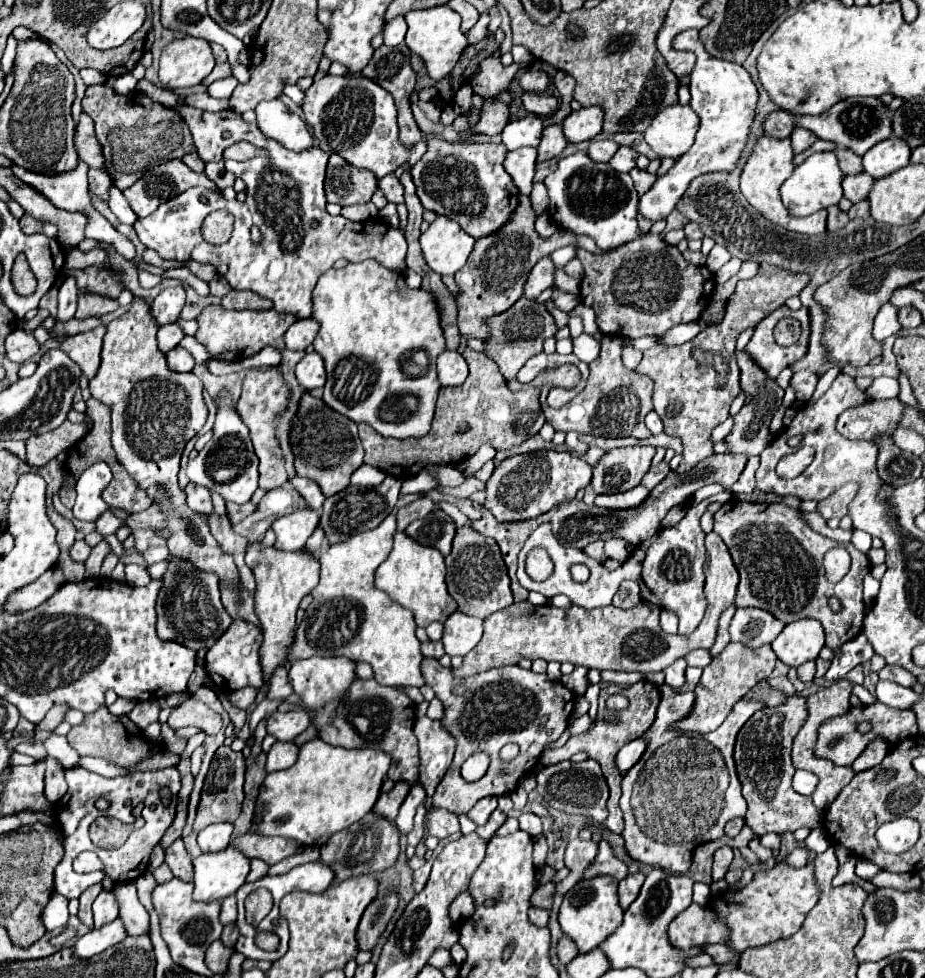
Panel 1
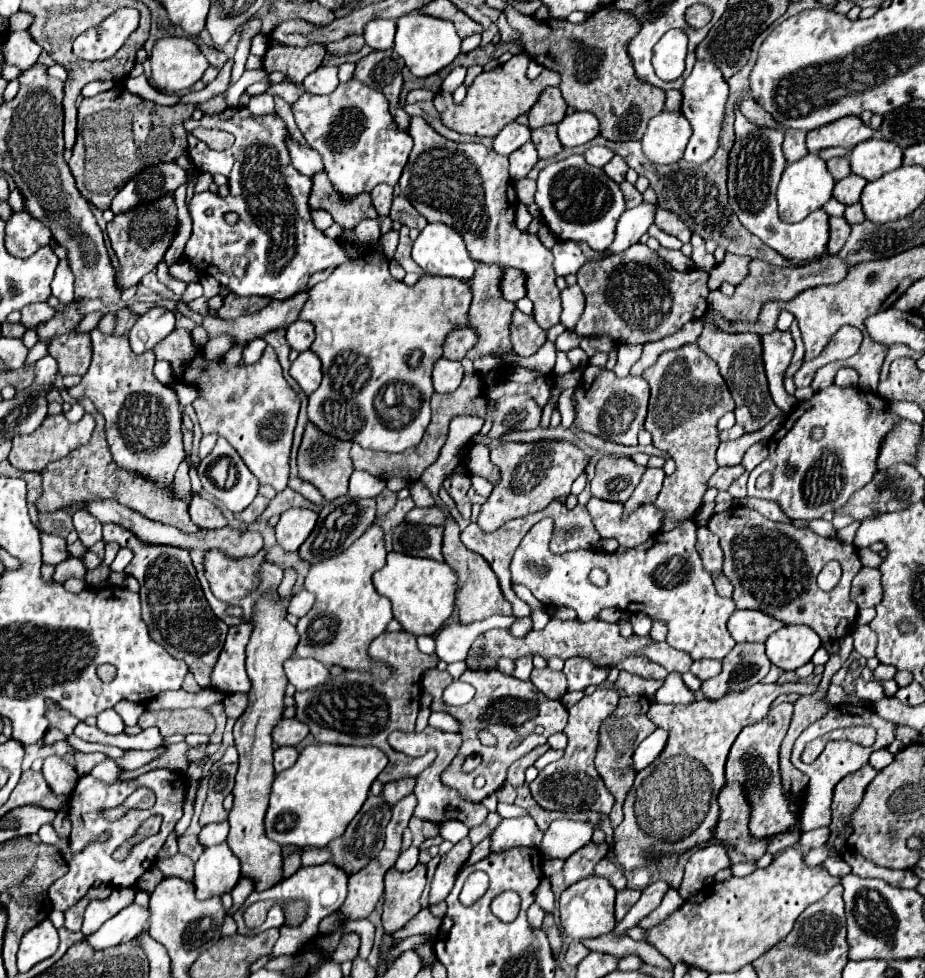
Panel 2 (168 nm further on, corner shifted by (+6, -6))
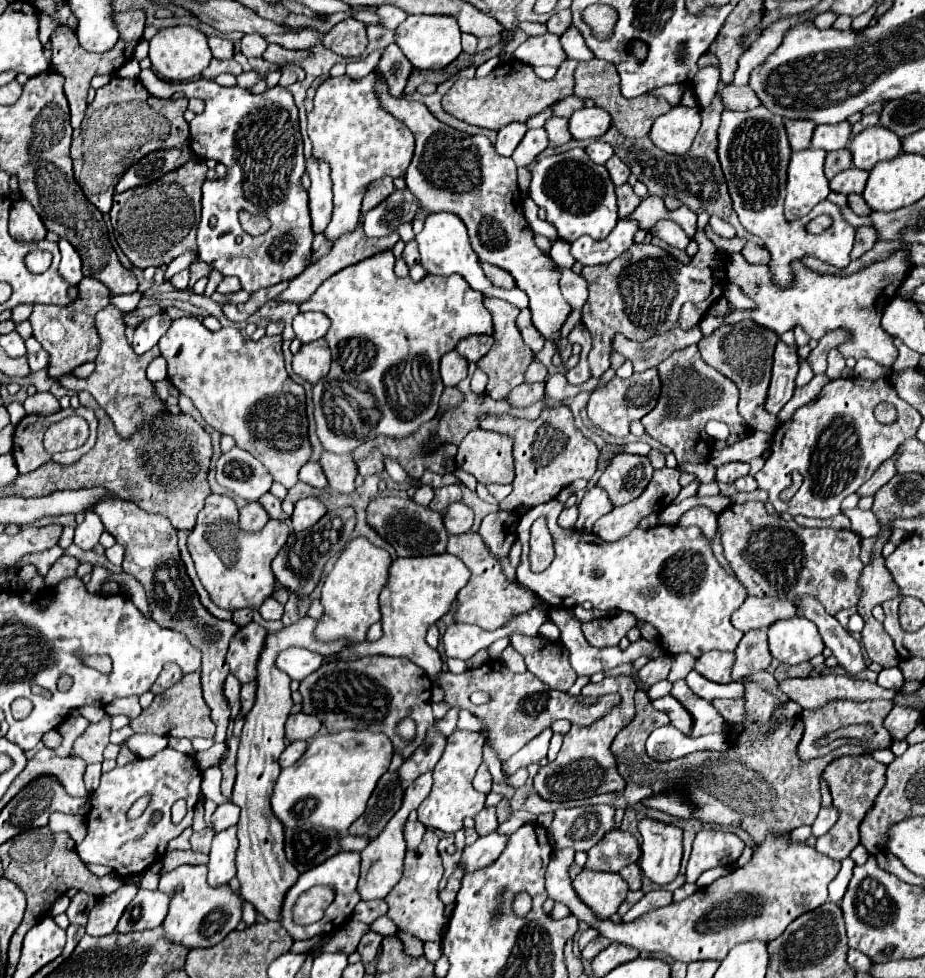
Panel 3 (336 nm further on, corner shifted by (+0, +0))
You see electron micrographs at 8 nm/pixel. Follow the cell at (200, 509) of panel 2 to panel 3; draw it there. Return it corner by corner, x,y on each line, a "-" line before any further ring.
210,494
206,498
206,506
198,512
196,526
190,530
186,542
196,574
210,600
224,610
258,610
262,602
274,592
276,578
270,570
270,564
286,542
288,532
290,528
284,522
270,518
262,530
256,534
246,534
238,524
236,502
226,494

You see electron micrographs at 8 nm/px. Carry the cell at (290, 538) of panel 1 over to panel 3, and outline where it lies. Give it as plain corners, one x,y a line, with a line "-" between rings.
302,498
296,502
294,506
294,514
292,514
292,530
300,532
306,528
312,528
324,514
326,514
326,506
318,500
318,498

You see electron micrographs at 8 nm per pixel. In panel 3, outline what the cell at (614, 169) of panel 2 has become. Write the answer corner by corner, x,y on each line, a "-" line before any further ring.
612,156
612,158
606,162
606,168
608,168
608,172
610,172
610,178
612,178
614,186
622,186
622,184
628,180
628,176
630,176
630,168
628,168
624,162
620,162
618,156

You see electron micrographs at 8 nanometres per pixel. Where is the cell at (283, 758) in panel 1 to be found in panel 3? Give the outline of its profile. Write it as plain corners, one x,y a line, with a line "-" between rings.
296,740
296,742
290,742
290,744
284,748
282,756
280,756
280,766
282,766
282,768
288,768
288,766
296,764
296,762
302,758
302,754
304,754
306,746
308,746
308,744
306,744
304,740

